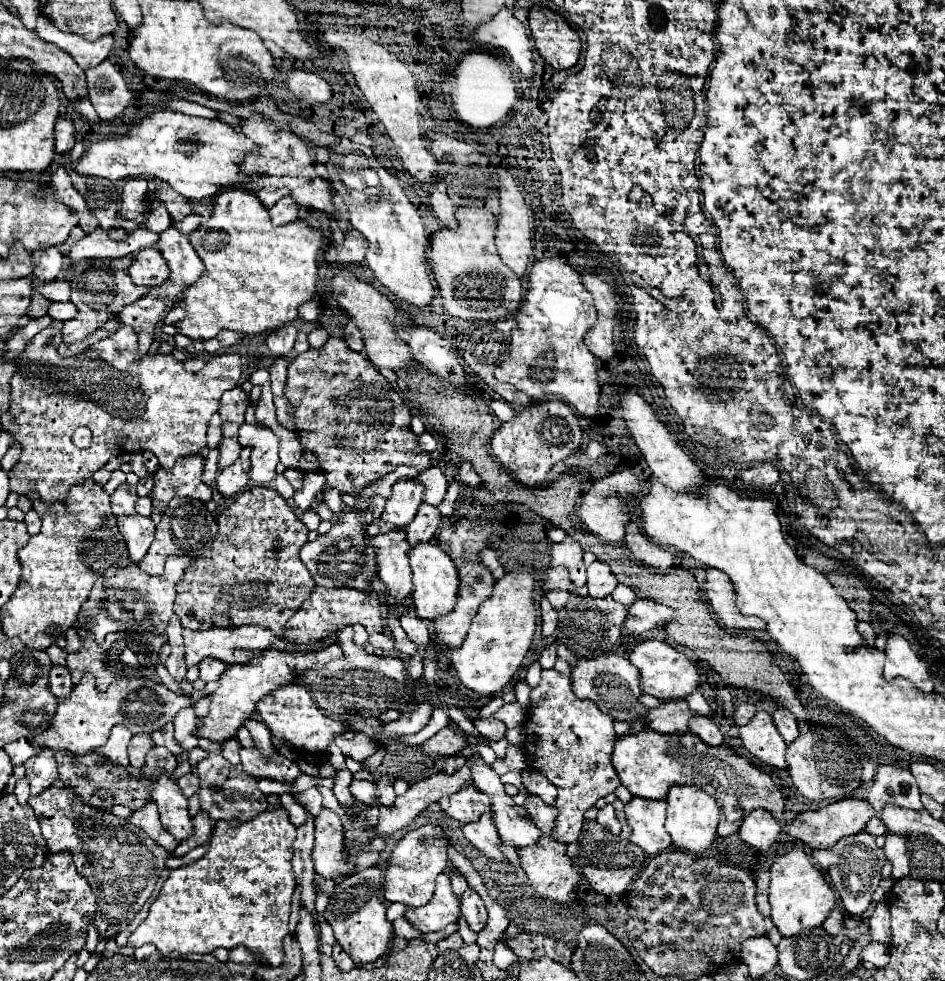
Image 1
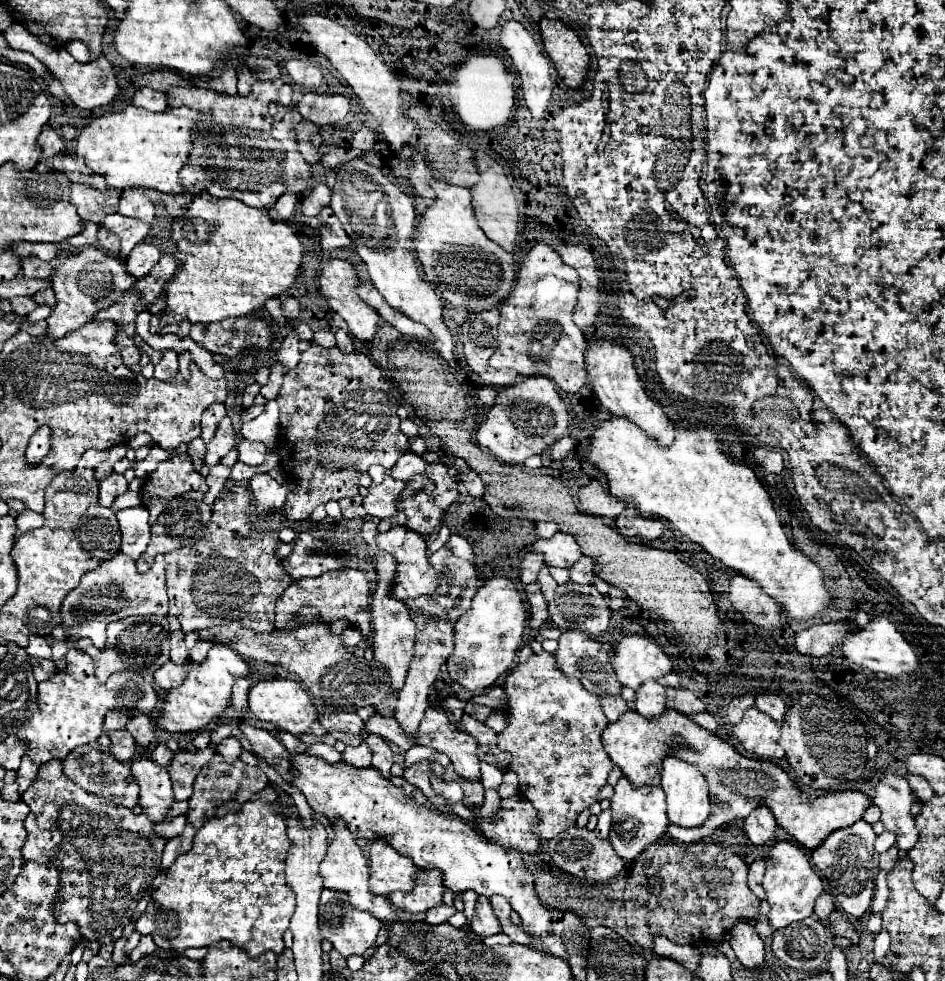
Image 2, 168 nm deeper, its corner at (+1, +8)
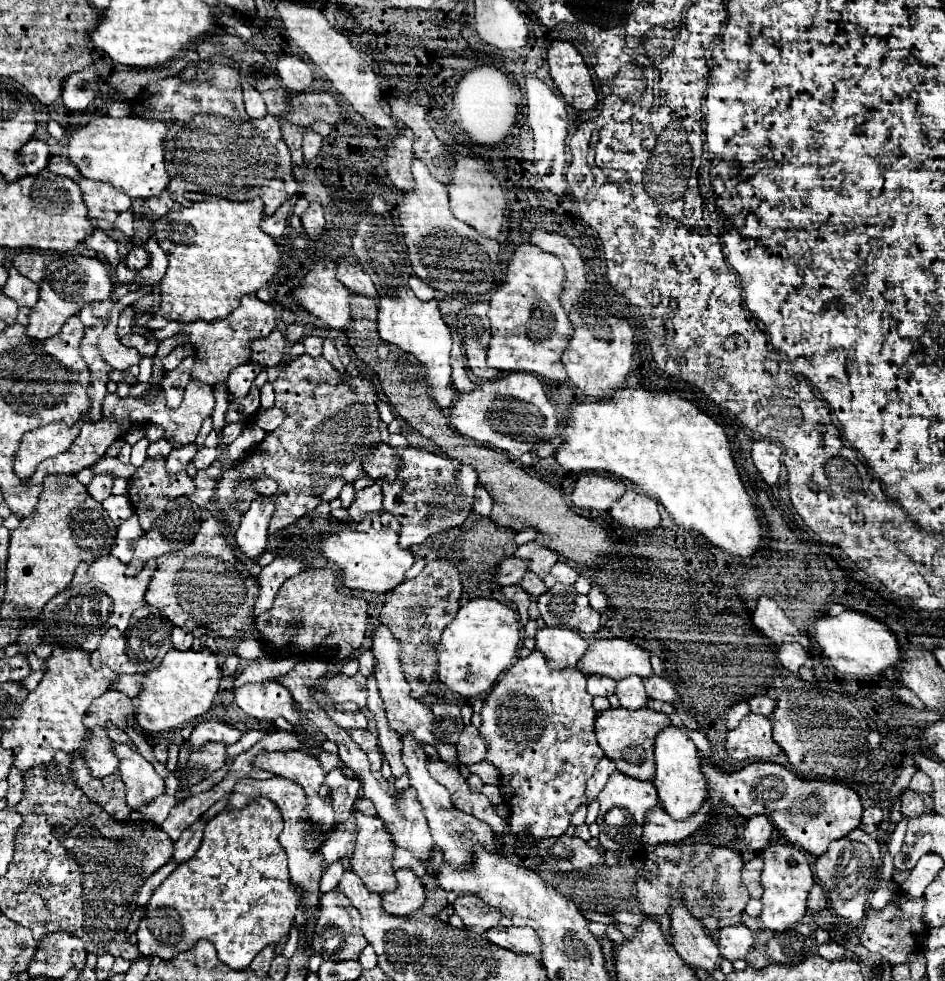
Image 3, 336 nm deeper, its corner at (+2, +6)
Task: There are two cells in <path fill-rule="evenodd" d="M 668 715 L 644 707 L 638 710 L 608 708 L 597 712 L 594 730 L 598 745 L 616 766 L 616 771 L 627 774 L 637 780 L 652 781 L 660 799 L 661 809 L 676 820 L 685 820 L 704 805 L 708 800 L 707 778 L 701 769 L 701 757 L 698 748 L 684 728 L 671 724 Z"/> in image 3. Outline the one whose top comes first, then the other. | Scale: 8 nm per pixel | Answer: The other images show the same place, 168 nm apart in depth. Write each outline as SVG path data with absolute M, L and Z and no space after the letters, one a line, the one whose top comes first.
M644 707L638 710L608 708L597 712L594 730L598 745L616 766L616 771L637 780L652 781L655 773L654 741L658 732L668 728L668 715Z
M674 724L658 732L654 741L655 773L652 780L660 799L661 809L676 820L685 820L708 800L707 778L701 769L701 757L698 748L684 728Z

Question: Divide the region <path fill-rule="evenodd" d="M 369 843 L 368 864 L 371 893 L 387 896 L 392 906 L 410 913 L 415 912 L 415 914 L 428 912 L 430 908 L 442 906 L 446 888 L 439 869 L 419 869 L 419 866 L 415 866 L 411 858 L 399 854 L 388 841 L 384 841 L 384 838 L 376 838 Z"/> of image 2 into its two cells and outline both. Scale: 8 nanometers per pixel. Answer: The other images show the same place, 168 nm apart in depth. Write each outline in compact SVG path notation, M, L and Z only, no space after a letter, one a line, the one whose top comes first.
M376 838L369 843L370 892L387 897L396 891L411 892L422 869L415 866L411 858L399 854L384 838Z
M439 869L422 870L419 880L411 892L392 892L389 900L392 906L417 914L430 908L442 906L446 888Z

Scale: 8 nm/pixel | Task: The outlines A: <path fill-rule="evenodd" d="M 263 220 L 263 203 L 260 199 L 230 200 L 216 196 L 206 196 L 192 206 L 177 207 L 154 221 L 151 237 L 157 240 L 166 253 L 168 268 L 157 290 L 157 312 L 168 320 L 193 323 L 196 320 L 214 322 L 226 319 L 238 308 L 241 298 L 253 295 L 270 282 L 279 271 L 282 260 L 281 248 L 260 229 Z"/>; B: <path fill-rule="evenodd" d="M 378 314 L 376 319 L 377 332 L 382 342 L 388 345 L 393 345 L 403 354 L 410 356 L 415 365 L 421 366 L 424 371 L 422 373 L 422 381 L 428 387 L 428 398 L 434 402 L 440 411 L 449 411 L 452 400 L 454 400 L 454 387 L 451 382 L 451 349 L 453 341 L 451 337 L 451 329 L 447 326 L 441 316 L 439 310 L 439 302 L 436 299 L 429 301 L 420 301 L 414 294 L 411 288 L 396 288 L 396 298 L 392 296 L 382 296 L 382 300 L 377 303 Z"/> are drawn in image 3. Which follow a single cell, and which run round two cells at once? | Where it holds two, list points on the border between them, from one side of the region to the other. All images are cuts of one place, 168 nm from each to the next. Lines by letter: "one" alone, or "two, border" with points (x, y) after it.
A: one
B: one

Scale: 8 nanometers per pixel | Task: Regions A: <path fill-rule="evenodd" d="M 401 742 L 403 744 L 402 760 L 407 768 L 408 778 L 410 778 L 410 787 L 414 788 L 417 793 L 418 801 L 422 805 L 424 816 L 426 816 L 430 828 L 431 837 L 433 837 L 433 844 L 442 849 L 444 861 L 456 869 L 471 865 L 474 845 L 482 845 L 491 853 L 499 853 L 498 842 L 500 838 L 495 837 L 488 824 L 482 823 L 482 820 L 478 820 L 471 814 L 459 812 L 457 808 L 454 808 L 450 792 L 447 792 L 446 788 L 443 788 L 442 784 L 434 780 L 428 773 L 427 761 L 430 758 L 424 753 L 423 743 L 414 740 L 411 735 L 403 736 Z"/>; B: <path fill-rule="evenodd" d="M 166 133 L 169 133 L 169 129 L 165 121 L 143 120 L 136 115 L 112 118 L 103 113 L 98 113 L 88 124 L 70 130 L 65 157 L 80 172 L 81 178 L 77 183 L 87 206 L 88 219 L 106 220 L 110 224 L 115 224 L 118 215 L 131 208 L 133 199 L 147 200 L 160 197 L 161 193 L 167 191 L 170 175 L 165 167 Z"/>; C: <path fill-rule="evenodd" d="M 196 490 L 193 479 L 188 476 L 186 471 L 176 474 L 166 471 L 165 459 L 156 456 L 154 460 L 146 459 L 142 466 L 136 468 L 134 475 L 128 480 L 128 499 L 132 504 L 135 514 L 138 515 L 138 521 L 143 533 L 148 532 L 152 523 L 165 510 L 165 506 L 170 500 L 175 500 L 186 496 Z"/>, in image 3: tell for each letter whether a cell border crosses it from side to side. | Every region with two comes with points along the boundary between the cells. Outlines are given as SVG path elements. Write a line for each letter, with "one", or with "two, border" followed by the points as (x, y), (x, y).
A: one
B: two, border (81, 178), (106, 181), (133, 198)
C: one

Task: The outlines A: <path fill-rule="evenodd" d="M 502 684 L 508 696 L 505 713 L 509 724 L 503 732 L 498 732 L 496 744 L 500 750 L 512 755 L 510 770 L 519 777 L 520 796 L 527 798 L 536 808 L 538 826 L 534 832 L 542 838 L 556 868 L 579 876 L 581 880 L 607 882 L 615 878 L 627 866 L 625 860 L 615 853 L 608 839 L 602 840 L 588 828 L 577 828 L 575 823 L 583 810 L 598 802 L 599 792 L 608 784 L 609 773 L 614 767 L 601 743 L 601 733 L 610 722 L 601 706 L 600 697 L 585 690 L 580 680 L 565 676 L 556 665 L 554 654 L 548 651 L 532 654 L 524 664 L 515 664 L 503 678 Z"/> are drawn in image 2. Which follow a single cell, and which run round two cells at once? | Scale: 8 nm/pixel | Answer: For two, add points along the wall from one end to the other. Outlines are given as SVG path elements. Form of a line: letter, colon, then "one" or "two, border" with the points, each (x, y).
A: two, border (575, 826), (564, 829), (544, 842)

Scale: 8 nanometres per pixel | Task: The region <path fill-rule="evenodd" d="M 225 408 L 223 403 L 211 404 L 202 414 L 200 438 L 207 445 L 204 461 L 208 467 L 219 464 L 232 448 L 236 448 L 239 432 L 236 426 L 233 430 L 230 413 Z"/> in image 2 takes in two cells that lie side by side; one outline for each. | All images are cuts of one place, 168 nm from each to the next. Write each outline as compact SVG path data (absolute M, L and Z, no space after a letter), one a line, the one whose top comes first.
M223 403L211 404L203 411L201 420L202 433L200 438L203 442L211 442L222 419L228 418L229 414Z
M231 417L222 419L220 422L215 436L211 439L211 442L206 443L207 453L205 453L205 464L209 467L216 466L219 461L223 459L232 448L236 448L235 444L238 439L238 430L235 426L231 426Z

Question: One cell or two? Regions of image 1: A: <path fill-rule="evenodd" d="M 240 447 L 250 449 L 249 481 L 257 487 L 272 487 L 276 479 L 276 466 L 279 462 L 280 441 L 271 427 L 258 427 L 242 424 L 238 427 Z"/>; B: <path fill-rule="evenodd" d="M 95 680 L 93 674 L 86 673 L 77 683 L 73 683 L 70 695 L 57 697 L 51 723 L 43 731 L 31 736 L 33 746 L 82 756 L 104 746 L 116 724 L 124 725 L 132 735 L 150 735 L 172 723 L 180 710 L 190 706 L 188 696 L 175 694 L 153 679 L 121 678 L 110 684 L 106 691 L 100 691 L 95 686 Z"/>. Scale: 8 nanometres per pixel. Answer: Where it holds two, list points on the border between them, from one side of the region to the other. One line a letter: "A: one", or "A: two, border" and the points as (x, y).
A: one
B: one

